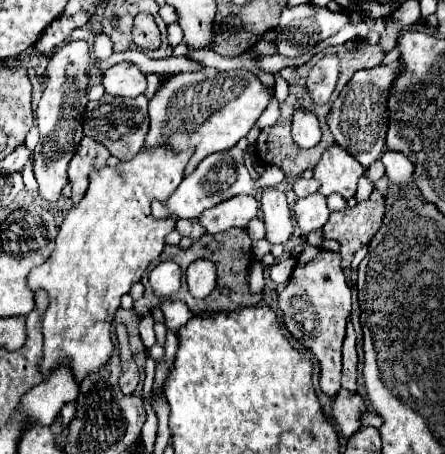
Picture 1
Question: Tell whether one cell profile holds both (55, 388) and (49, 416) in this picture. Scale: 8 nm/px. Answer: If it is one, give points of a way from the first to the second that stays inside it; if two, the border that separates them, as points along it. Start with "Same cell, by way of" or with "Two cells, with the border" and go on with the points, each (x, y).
Same cell, by way of (53, 402)

